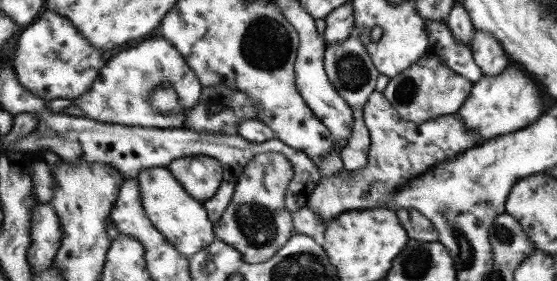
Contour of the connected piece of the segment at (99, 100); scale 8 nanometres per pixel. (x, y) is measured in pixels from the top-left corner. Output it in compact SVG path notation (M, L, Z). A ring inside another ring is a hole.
M164 37L144 40L144 42L140 42L138 46L128 48L128 50L124 50L124 52L118 52L116 56L112 56L112 58L100 68L98 78L94 80L94 84L90 84L90 88L88 88L84 94L71 99L71 102L73 106L76 106L76 108L82 111L84 117L90 120L96 120L96 122L124 124L124 126L127 127L154 127L164 129L182 127L185 119L184 112L170 112L161 115L160 113L154 112L154 110L148 106L151 92L153 92L159 84L169 84L174 89L178 99L178 106L180 106L182 111L194 107L194 104L197 104L197 100L201 95L202 86L198 82L196 75L186 64L182 55Z

